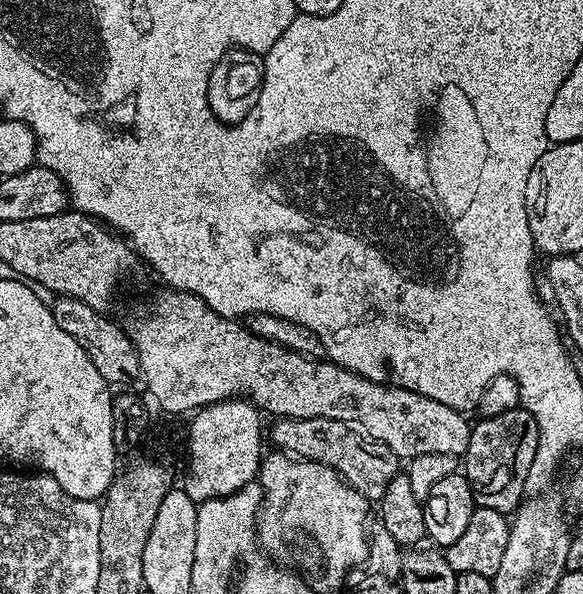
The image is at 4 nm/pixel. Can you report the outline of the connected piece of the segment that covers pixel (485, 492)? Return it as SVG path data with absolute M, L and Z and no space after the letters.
M520 406L478 421L469 429L469 445L463 457L463 475L468 478L473 491L473 503L487 510L516 513L526 495L531 462L535 462L539 426L535 426L533 415Z

